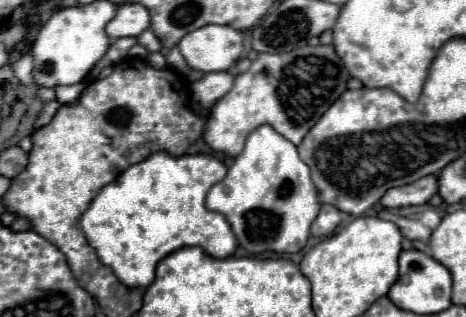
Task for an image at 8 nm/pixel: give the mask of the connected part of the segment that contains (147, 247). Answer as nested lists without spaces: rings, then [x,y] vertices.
[[[164,151],[150,155],[148,159],[128,167],[116,181],[106,185],[80,217],[80,227],[86,233],[88,243],[96,249],[100,261],[114,271],[114,275],[128,287],[148,287],[154,281],[158,261],[180,247],[202,247],[208,255],[224,259],[236,249],[236,235],[224,215],[206,209],[206,195],[212,185],[224,179],[228,167],[214,155],[168,155]]]

